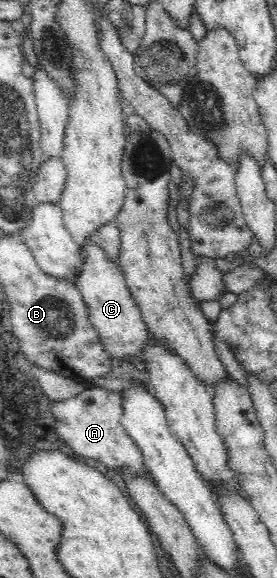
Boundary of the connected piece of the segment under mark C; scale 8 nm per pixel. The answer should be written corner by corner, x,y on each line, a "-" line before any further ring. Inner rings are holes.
94,237
86,238
84,246
78,246
82,257
82,268
76,274
75,287
82,295
88,309
88,317
92,327
100,334
100,340
110,356
138,356
138,350
143,350
148,342
146,323
140,317
140,309
126,286
124,275
119,265
106,256
105,250
96,244

